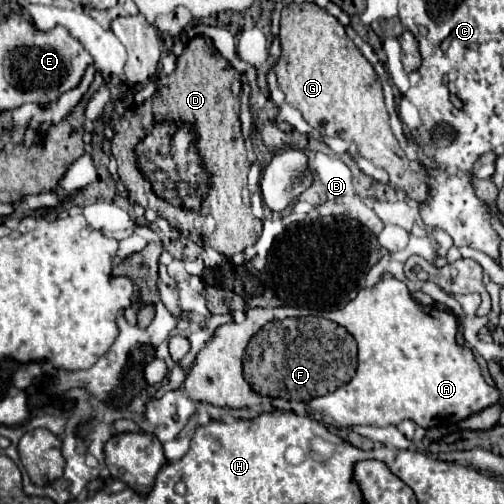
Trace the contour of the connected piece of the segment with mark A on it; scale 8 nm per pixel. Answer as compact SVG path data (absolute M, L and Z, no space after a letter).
M381 274L373 288L363 288L345 308L324 310L320 316L347 328L359 346L359 366L353 380L341 390L309 402L309 416L323 426L389 426L413 420L429 428L435 418L459 416L465 420L499 402L499 392L485 382L473 352L457 344L457 318L413 300L405 282L393 274Z

